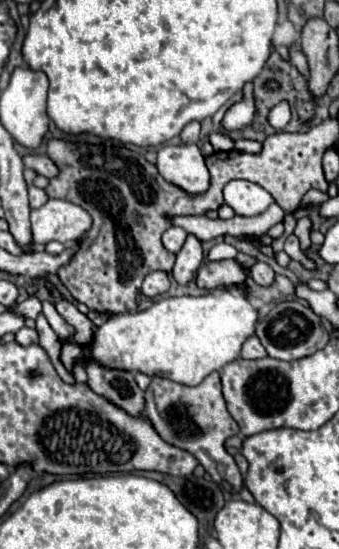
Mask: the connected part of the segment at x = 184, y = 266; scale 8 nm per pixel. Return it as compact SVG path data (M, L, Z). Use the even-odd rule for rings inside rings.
M188 236L186 238L186 244L182 246L182 250L176 254L176 262L174 262L174 268L172 268L172 276L178 284L188 284L198 268L202 266L202 244L200 240L194 240L194 236Z

